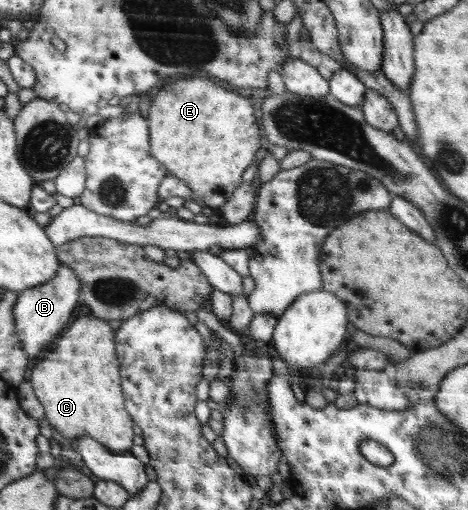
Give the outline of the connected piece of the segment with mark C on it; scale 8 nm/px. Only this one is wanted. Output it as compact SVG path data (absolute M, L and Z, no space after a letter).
M92 313L78 317L56 342L50 344L44 357L34 362L27 378L44 407L45 419L63 437L74 441L90 436L106 448L119 452L132 447L134 423L124 408L114 339L115 331L107 320Z

